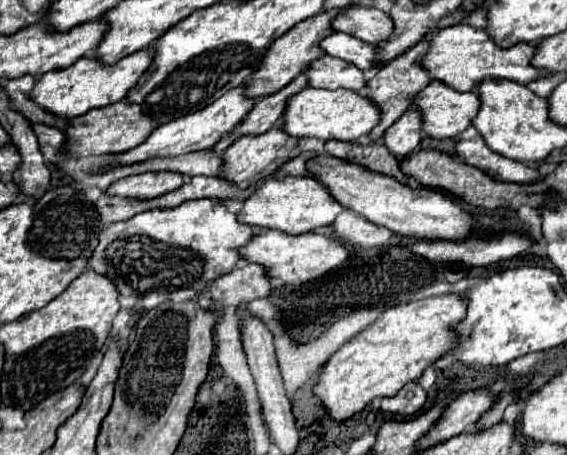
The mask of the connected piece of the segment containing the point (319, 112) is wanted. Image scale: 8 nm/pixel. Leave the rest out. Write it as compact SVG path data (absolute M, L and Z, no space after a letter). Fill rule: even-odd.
M305 87L293 99L289 99L285 115L283 115L283 129L293 137L317 137L323 141L341 139L353 141L373 131L373 127L381 119L381 109L357 91L329 91L329 89L315 89Z

